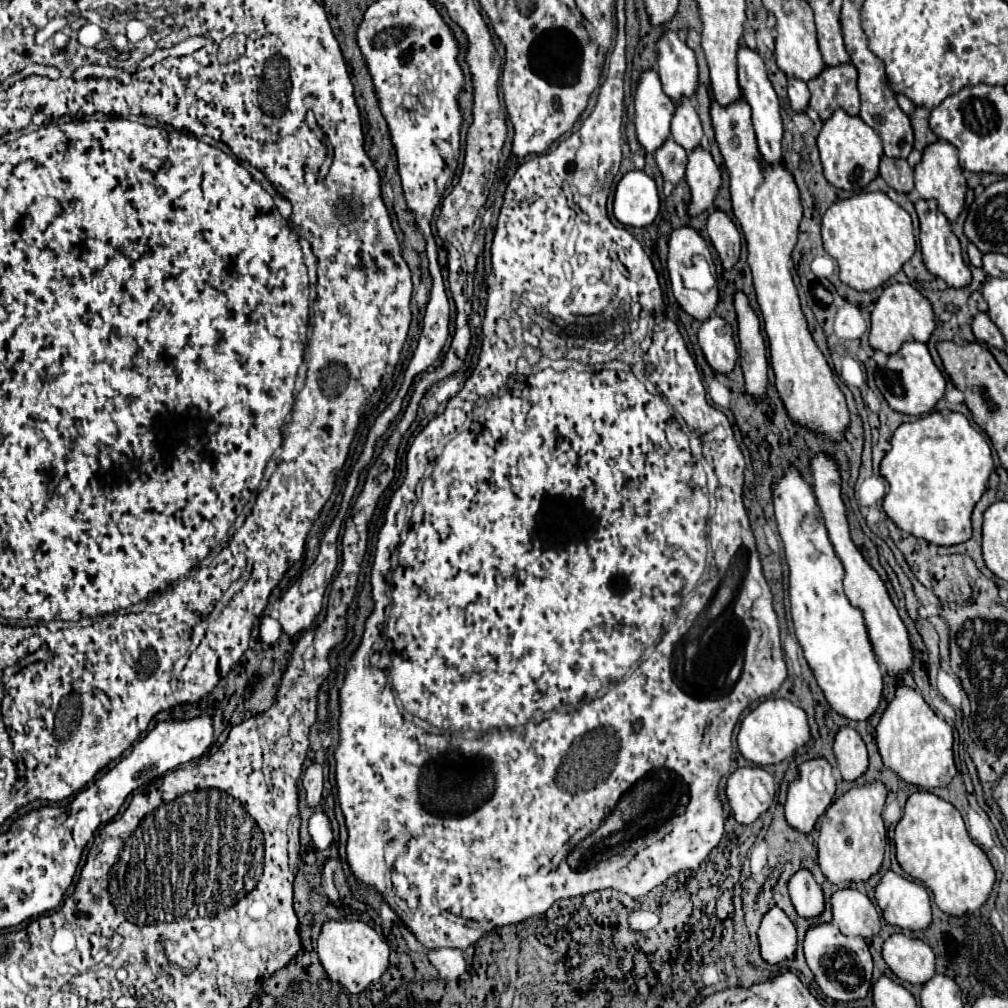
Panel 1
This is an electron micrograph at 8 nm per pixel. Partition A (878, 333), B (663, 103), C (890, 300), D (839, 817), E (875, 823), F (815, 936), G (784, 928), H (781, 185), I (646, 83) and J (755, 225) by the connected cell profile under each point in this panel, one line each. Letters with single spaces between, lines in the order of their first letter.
A C
B I
D E
F
G
H J

